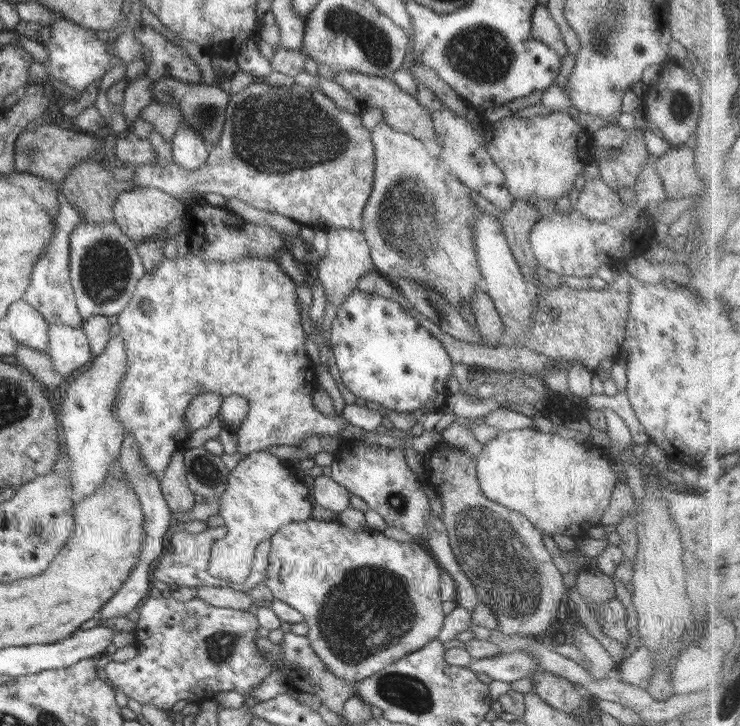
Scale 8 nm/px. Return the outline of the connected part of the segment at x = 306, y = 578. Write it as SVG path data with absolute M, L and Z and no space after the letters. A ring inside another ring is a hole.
M312 517L306 521L282 525L278 532L275 532L269 539L271 551L268 556L269 566L266 570L264 584L270 588L276 600L285 602L288 606L295 608L304 615L304 621L309 626L309 632L306 637L310 641L310 645L312 645L312 650L336 677L340 677L340 679L344 679L344 681L356 686L356 682L360 681L360 679L368 678L405 655L420 650L440 634L445 619L445 614L442 610L444 600L442 600L440 590L441 569L437 566L433 556L429 556L426 553L427 550L421 548L417 541L413 543L398 542L386 537L383 531L368 527L360 531L354 531L339 523L338 520L320 521L312 519Z

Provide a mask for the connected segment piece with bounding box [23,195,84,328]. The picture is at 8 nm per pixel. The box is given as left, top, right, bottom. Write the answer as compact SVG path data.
M60 196L60 209L56 215L54 234L50 237L50 244L46 245L44 253L32 265L30 283L23 295L23 300L32 306L48 324L66 324L72 328L79 328L83 324L78 308L76 307L75 293L71 284L69 271L69 236L73 228L84 221L82 213Z

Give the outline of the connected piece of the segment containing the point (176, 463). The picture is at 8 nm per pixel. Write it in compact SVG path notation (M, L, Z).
M184 450L172 453L168 466L159 476L164 500L166 500L172 512L178 511L178 513L192 508L194 503L196 503L195 494L190 491L186 481L184 453Z

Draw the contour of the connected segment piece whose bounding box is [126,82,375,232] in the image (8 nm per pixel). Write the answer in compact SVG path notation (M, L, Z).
M258 82L246 86L244 90L232 94L228 105L226 105L226 119L224 119L224 127L222 127L222 135L220 139L216 141L216 145L209 145L208 160L204 165L188 171L184 167L180 167L176 161L172 160L164 165L156 165L153 163L135 166L134 177L132 180L126 180L126 184L136 184L136 186L150 187L163 190L164 192L171 194L174 198L177 198L186 209L190 206L194 206L196 198L204 196L209 192L212 194L221 194L225 198L237 198L240 202L248 204L248 206L254 206L258 210L265 210L266 212L273 212L280 214L280 216L286 216L291 218L297 223L312 227L315 230L327 230L327 229L348 229L358 230L362 232L362 212L370 193L373 188L373 178L375 173L375 148L372 142L371 130L366 129L362 123L361 115L352 114L346 110L342 110L336 106L336 103L332 99L328 98L325 94L322 94L318 89L309 89L294 84L293 86L271 86L268 83Z

